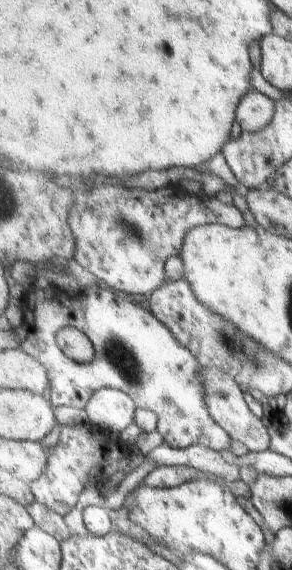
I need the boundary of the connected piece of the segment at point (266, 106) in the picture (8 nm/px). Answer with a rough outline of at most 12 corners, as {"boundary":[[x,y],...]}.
{"boundary":[[251,92],[239,104],[242,131],[254,133],[273,120],[276,102]]}

